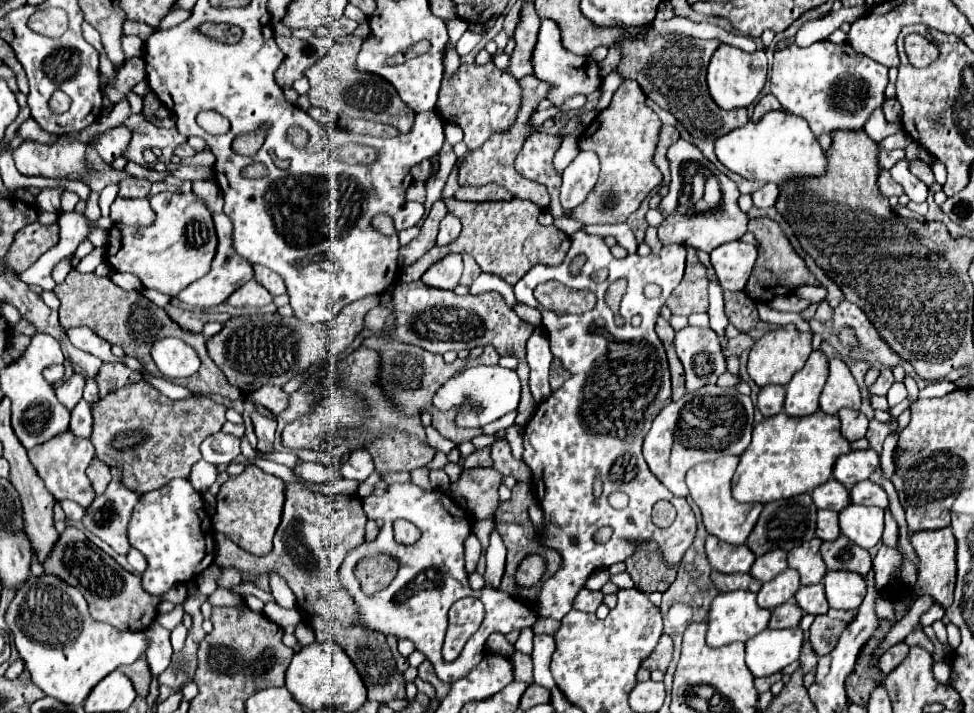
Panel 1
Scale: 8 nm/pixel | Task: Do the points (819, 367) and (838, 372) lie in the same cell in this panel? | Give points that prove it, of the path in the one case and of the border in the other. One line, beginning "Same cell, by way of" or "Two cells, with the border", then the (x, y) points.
Two cells, with the border (820, 410), (819, 399), (821, 393), (823, 392), (823, 389), (825, 388), (825, 383), (827, 383), (827, 379), (829, 378), (830, 360)

